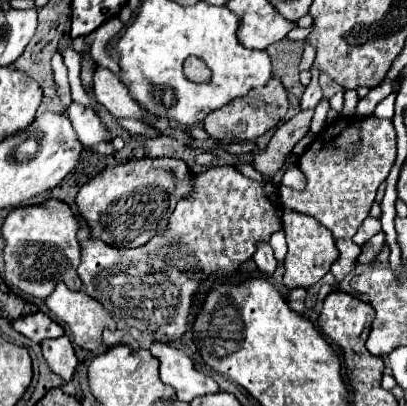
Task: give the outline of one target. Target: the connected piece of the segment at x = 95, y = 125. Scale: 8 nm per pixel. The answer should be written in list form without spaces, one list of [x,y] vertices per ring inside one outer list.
[[[73,101],[67,109],[67,115],[71,119],[75,133],[79,135],[79,141],[85,147],[97,147],[99,143],[111,141],[111,131],[105,127],[105,123],[101,121],[101,117],[95,109]]]

